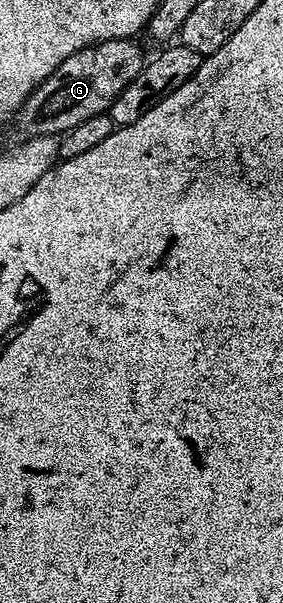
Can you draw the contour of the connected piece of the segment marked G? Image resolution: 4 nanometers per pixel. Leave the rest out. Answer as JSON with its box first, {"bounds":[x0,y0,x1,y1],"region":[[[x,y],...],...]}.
{"bounds":[17,39,145,138],"region":[[[134,39],[106,40],[100,44],[90,44],[77,54],[65,58],[45,82],[32,90],[30,98],[24,102],[17,113],[19,128],[27,138],[54,136],[73,130],[88,118],[110,113],[111,104],[141,74],[145,63],[143,48],[134,44]]]}

